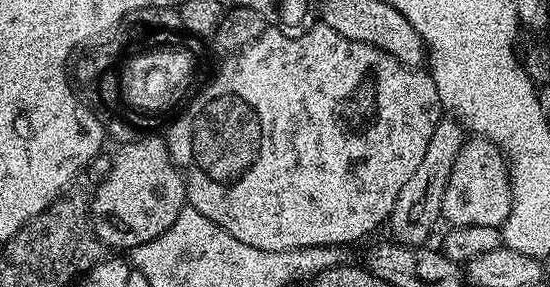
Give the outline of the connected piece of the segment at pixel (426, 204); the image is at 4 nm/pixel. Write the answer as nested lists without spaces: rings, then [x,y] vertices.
[[[441,118],[434,126],[434,134],[430,134],[430,146],[426,146],[426,155],[422,163],[410,174],[406,186],[398,190],[398,202],[394,202],[394,210],[390,217],[395,243],[424,246],[429,243],[436,223],[441,223],[442,198],[446,194],[446,182],[450,178],[450,170],[454,170],[454,158],[458,158],[458,150],[462,150],[466,139],[465,129],[455,118]]]

